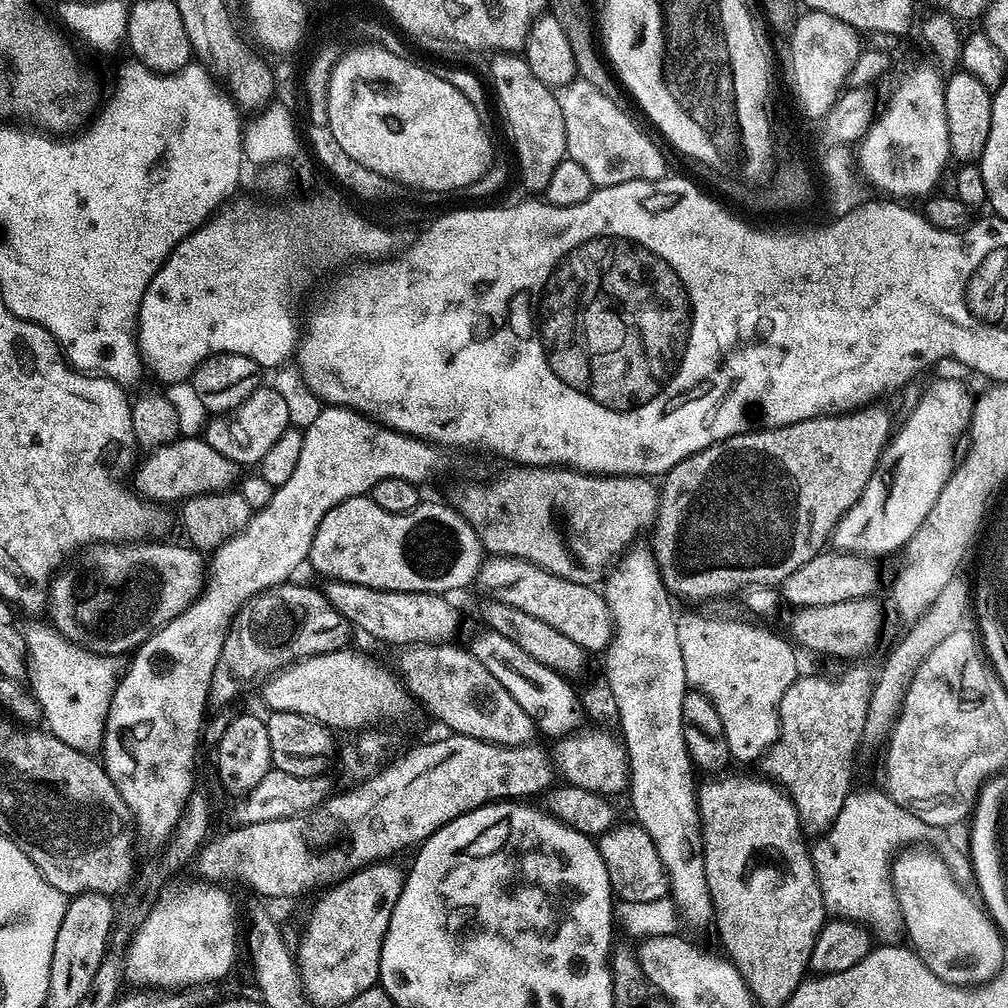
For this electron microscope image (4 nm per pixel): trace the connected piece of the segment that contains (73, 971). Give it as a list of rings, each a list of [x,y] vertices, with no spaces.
[[[98,892],[82,893],[67,901],[51,958],[50,989],[58,998],[81,1000],[89,992],[118,915],[117,909],[112,909],[111,902],[113,901],[107,895]]]

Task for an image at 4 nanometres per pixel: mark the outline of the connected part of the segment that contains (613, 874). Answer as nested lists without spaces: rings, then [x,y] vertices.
[[[617,823],[598,836],[598,847],[602,854],[602,862],[606,862],[606,870],[610,874],[612,891],[620,900],[654,902],[669,895],[668,875],[662,866],[662,858],[658,858],[658,850],[650,834],[646,834],[646,830],[639,824]]]

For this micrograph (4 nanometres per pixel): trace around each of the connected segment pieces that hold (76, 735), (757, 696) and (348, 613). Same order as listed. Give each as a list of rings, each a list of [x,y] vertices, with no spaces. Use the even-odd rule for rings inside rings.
[[[40,622],[30,623],[32,625],[24,632],[28,643],[31,695],[44,711],[47,731],[74,750],[94,754],[94,746],[104,742],[104,727],[114,689],[114,677],[108,672],[121,671],[121,657],[97,656],[89,648],[61,636],[55,627],[36,623]]]
[[[677,615],[676,629],[678,630],[678,646],[682,646],[682,666],[688,679],[688,688],[700,692],[712,703],[712,711],[718,714],[718,718],[724,727],[724,737],[728,743],[728,754],[733,761],[736,760],[756,760],[761,759],[762,753],[767,750],[774,734],[774,719],[776,714],[776,700],[779,699],[780,692],[784,691],[786,684],[792,678],[794,667],[793,645],[787,639],[775,636],[768,628],[759,628],[756,624],[743,624],[740,620],[711,620],[708,616],[684,616]]]
[[[334,580],[325,585],[322,591],[329,605],[337,608],[348,619],[349,624],[359,630],[361,628],[366,635],[373,636],[376,640],[409,646],[426,644],[429,639],[447,636],[449,632],[447,621],[428,610],[430,606],[428,592],[387,592],[341,580]]]

